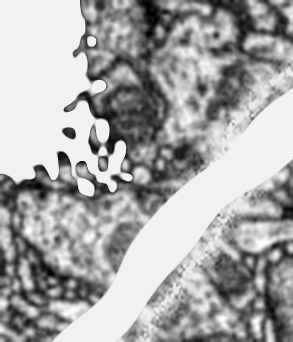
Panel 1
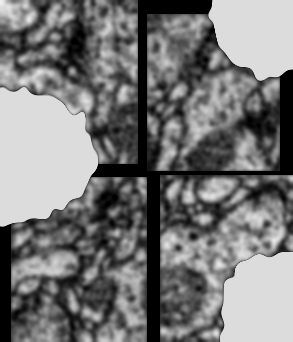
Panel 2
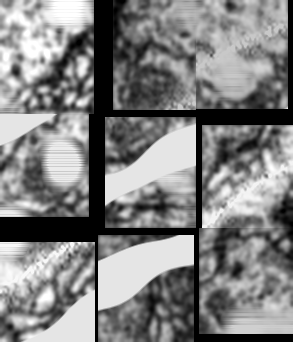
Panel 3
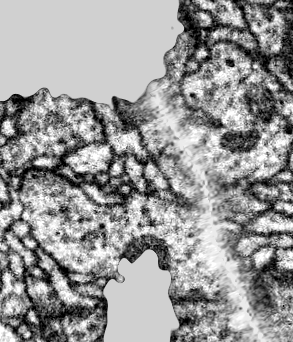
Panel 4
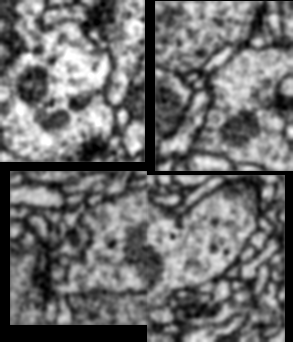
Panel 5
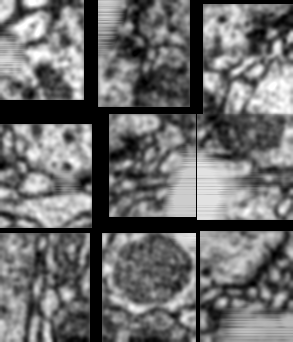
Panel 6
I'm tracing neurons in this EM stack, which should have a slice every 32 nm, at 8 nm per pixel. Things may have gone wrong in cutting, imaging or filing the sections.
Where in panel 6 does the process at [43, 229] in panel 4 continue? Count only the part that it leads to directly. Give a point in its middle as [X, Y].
[165, 262]

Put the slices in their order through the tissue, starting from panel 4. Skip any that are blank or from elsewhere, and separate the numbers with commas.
4, 5, 2, 1, 3, 6

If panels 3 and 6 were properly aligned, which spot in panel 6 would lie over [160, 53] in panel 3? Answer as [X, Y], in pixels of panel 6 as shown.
[177, 56]

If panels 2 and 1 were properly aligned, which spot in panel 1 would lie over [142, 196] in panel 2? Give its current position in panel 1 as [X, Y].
[152, 161]

